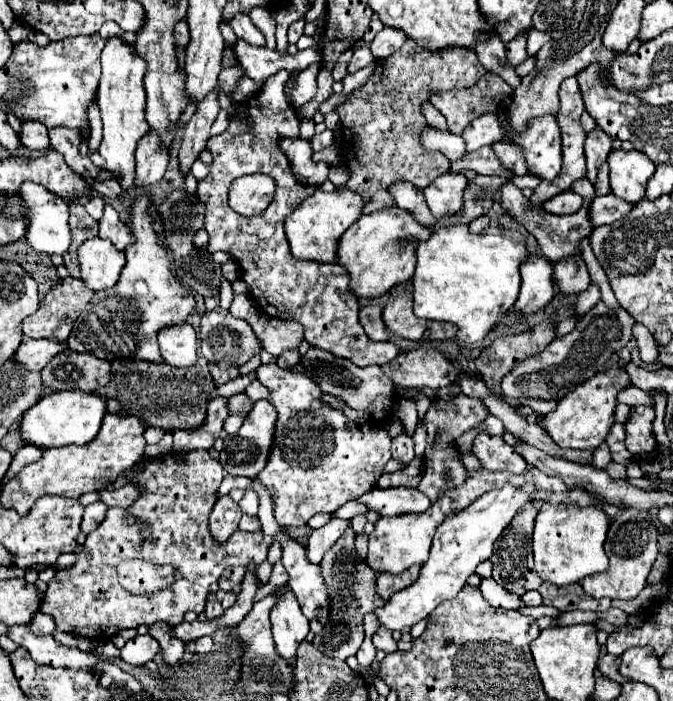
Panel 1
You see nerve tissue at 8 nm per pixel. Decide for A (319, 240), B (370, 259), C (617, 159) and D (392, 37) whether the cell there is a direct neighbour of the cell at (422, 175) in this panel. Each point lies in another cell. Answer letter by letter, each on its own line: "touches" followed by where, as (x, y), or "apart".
A: touches (359, 195)
B: touches (379, 210)
C: apart
D: touches (392, 53)

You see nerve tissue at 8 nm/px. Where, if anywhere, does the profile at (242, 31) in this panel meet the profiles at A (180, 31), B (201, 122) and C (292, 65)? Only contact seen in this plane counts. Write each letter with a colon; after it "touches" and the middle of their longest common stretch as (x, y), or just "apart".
A: apart
B: apart
C: touches (250, 43)

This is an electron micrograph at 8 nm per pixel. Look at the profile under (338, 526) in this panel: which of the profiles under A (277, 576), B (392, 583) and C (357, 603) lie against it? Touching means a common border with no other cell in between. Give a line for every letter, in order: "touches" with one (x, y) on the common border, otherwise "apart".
A: apart
B: apart
C: touches (333, 544)

